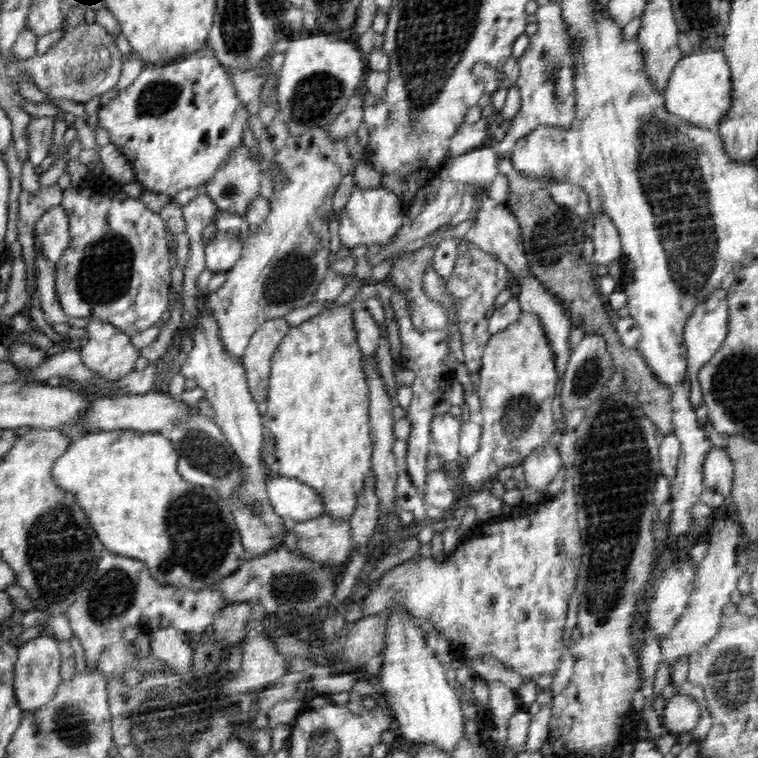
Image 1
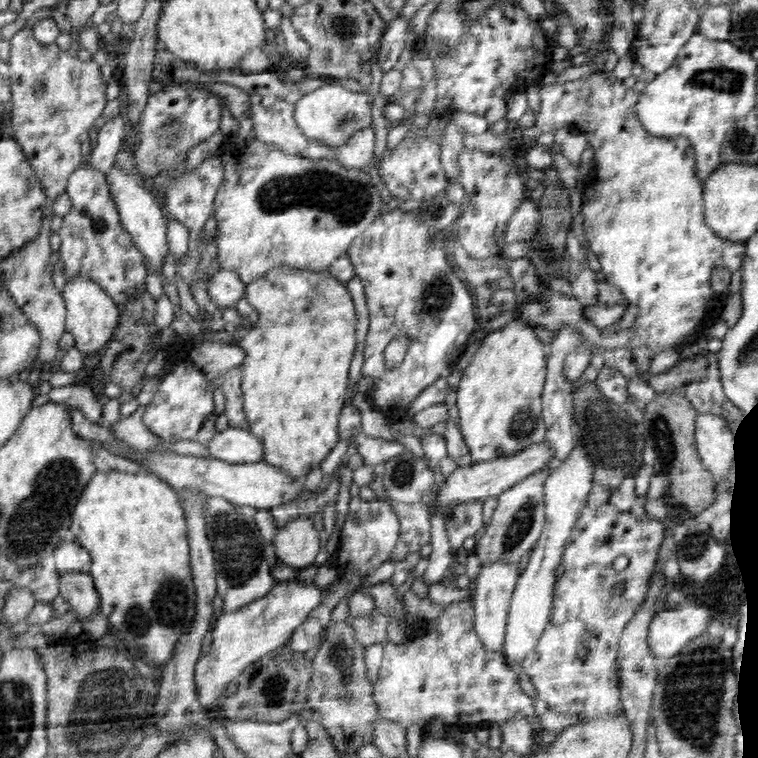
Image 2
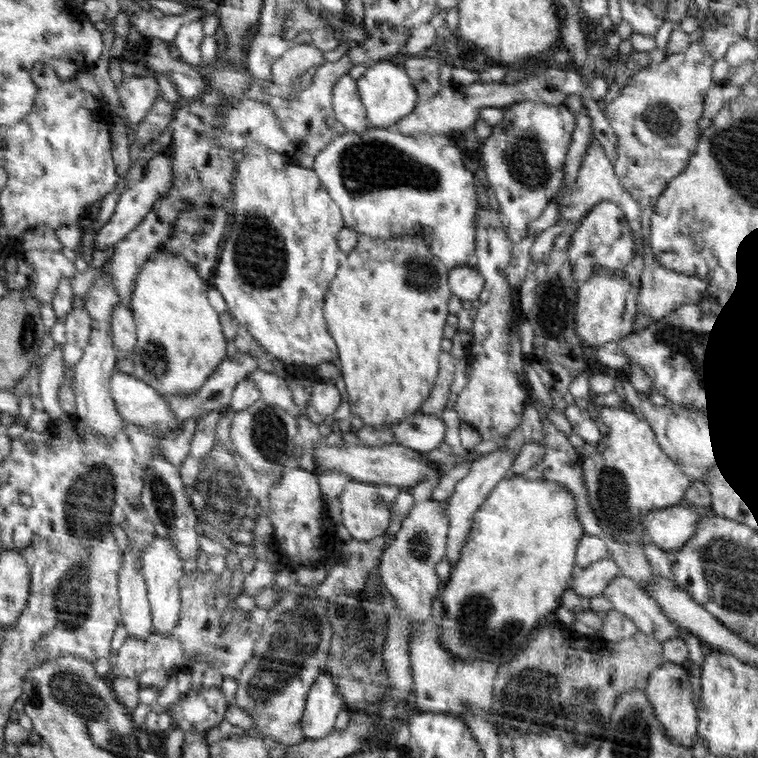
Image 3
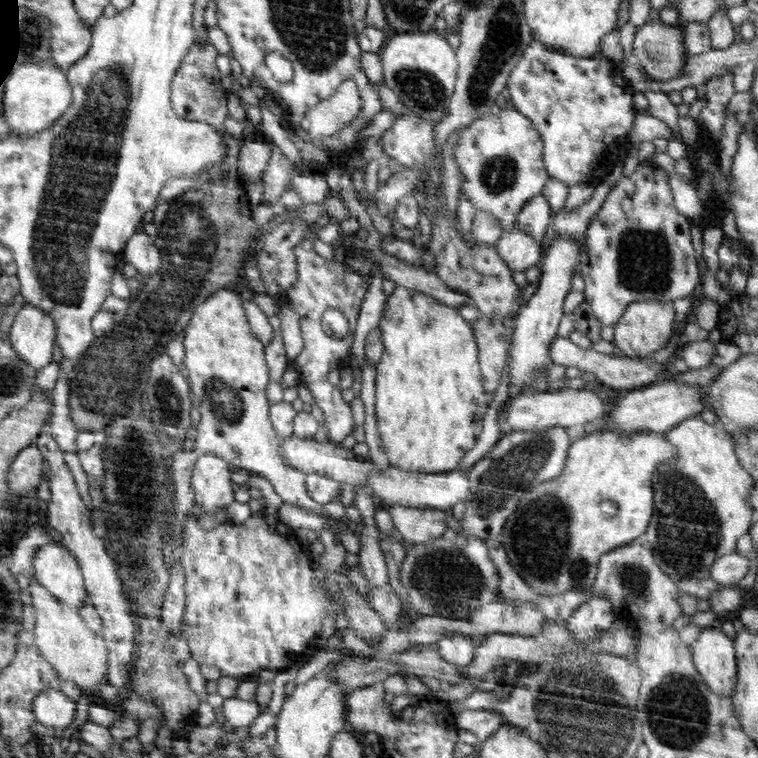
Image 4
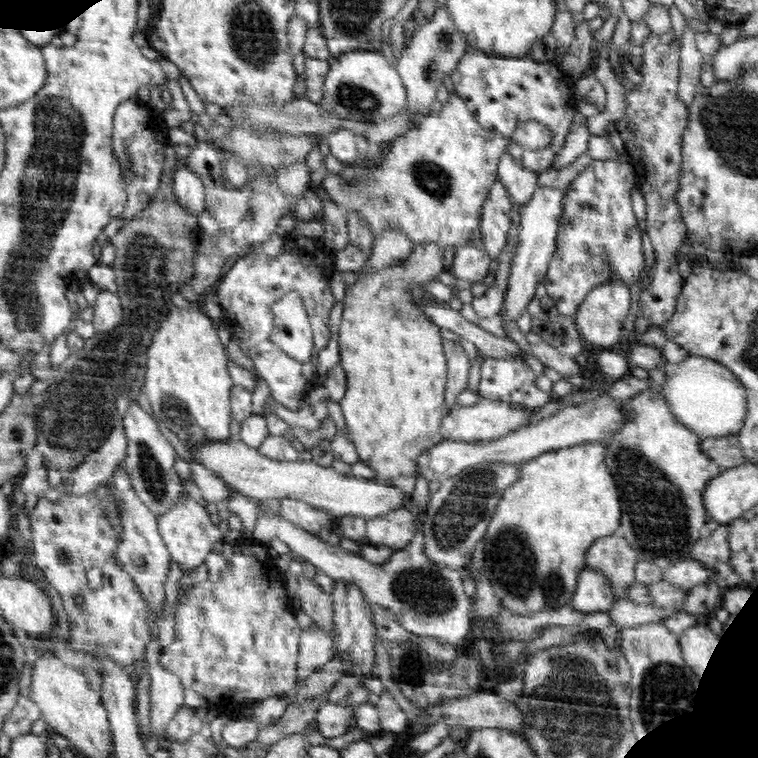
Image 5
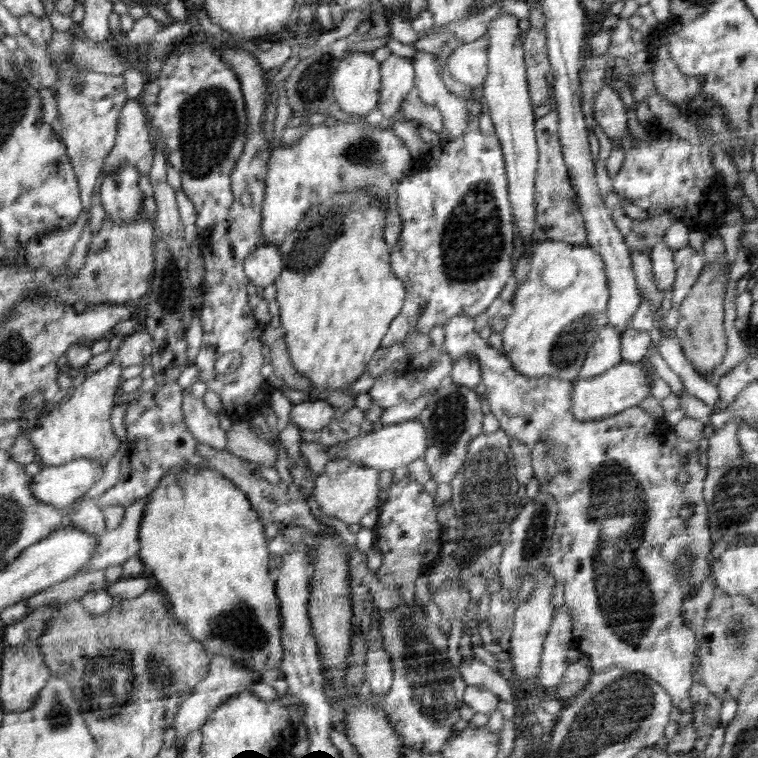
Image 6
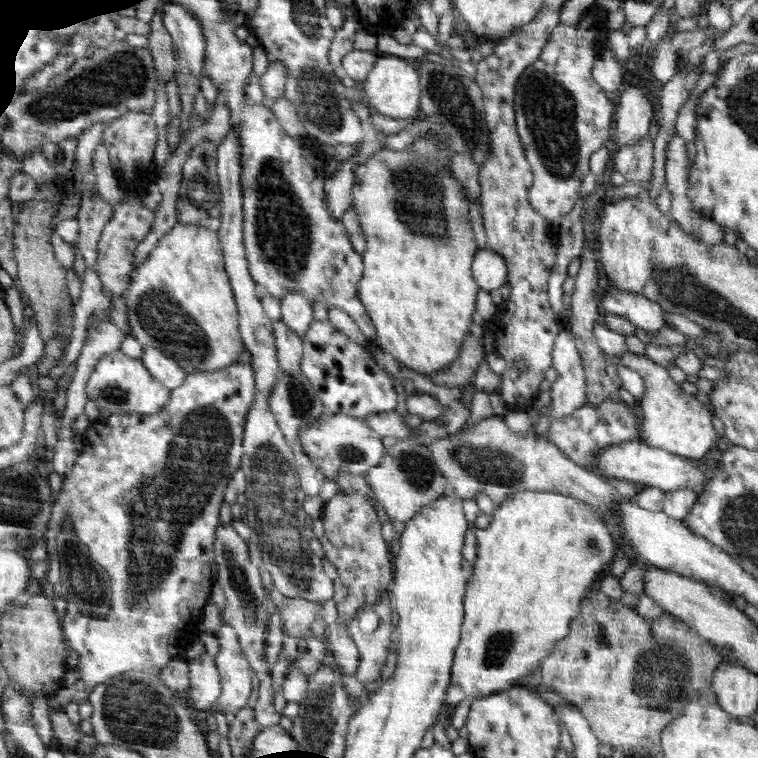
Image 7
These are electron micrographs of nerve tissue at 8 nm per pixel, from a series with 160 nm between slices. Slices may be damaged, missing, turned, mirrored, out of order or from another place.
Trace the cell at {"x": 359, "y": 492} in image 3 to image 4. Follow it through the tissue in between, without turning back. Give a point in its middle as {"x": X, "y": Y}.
{"x": 413, "y": 526}

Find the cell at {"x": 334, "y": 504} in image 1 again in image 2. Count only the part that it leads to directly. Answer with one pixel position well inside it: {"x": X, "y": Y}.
{"x": 297, "y": 361}

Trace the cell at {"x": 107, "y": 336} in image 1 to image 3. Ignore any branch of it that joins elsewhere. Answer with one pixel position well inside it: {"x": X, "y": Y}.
{"x": 606, "y": 311}

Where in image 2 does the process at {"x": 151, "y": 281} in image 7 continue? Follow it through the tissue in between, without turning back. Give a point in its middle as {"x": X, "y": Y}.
{"x": 499, "y": 399}

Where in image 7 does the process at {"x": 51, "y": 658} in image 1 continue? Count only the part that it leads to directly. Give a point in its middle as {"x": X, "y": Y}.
{"x": 738, "y": 688}

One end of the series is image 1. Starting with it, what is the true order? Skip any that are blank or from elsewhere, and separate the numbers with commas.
1, 4, 5, 2, 3, 6, 7

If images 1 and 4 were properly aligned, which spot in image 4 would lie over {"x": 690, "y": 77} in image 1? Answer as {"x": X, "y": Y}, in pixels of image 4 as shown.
{"x": 53, "y": 74}

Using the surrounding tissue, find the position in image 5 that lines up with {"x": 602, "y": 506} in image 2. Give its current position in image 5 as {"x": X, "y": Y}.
{"x": 84, "y": 476}

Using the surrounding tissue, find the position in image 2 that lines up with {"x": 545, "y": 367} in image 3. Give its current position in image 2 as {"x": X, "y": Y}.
{"x": 139, "y": 367}

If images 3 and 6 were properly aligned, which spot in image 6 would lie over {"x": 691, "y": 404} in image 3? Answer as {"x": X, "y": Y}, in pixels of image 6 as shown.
{"x": 26, "y": 369}

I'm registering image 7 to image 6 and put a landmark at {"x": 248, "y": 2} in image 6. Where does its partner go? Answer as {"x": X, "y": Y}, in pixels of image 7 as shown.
{"x": 509, "y": 2}

